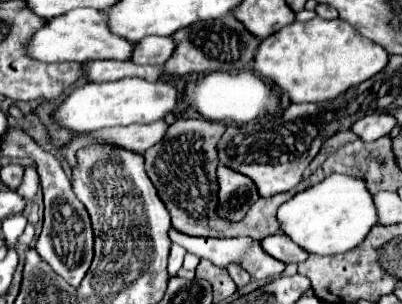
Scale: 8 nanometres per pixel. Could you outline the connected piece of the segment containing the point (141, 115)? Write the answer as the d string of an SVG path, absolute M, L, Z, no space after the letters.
M122 78L104 84L84 84L76 88L54 112L54 122L70 132L92 132L108 126L148 124L174 110L178 90L166 82L144 82L142 78Z

